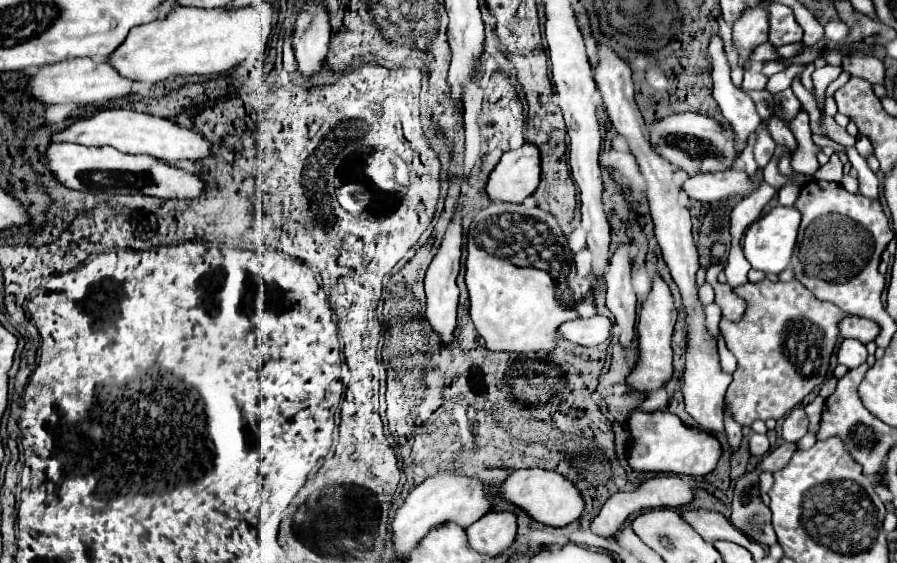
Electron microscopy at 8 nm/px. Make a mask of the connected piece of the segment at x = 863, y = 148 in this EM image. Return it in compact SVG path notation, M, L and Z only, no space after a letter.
M858 134L856 140L858 141L856 141L855 147L863 158L867 159L874 155L872 144L866 136Z

